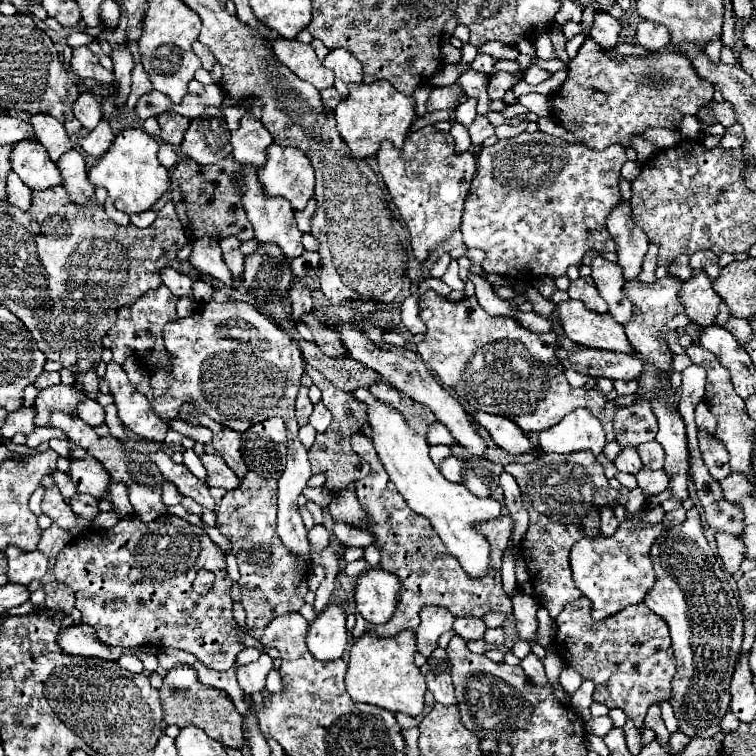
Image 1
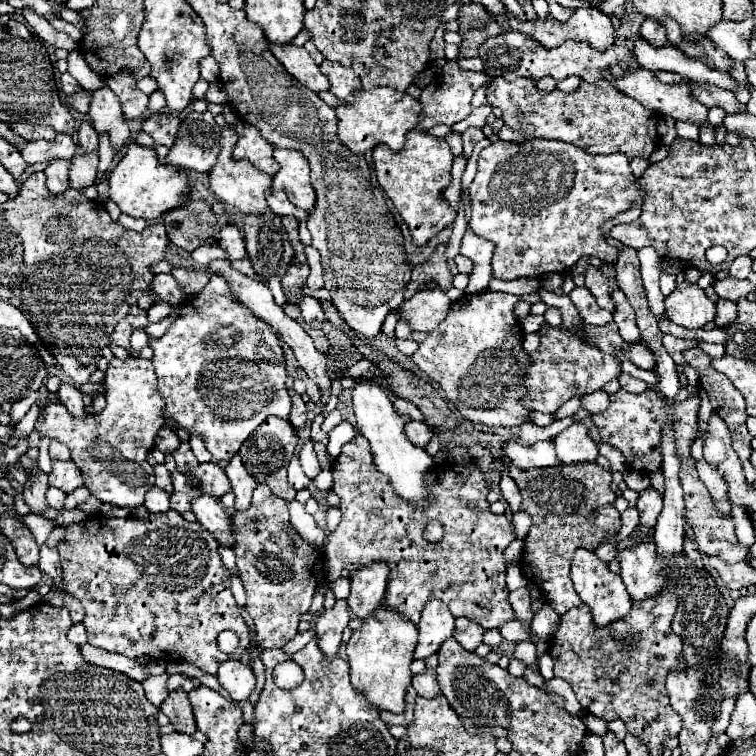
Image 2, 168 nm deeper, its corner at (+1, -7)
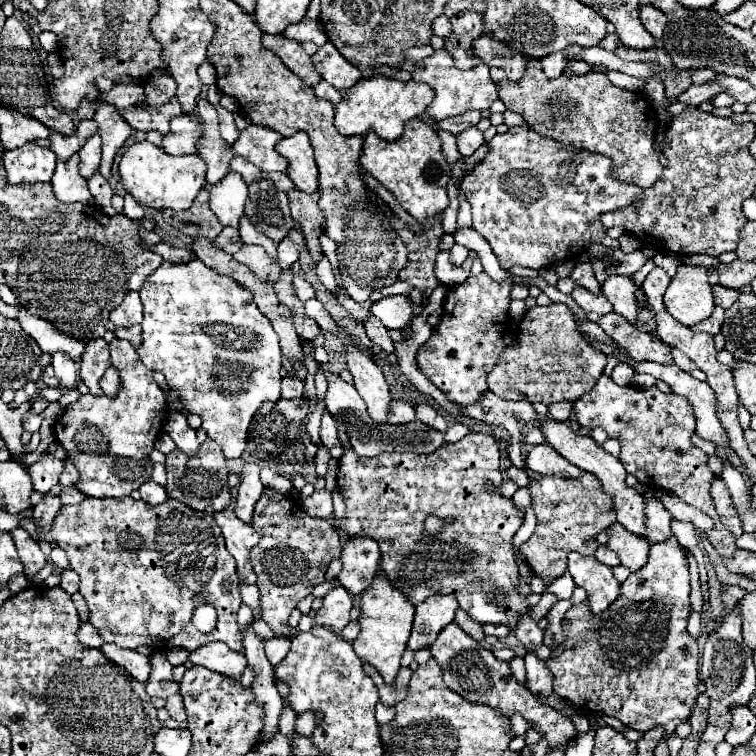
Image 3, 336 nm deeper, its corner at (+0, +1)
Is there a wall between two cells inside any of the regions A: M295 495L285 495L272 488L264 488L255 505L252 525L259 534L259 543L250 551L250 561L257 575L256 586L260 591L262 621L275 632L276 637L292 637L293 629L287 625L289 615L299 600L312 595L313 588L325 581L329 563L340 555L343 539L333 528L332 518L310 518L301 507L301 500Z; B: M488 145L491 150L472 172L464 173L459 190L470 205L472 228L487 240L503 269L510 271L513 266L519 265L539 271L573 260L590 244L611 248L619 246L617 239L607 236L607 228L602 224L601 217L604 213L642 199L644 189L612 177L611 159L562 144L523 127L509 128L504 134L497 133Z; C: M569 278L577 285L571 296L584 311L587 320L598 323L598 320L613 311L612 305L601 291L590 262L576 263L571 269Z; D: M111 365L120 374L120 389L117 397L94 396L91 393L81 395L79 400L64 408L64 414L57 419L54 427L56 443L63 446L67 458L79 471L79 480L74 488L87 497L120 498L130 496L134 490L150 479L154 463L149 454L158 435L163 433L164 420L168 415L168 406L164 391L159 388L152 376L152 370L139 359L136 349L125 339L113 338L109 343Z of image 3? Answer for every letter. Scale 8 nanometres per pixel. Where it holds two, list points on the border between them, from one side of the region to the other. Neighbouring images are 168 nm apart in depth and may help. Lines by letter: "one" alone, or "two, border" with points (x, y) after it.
A: one
B: one
C: two, border (577, 286), (584, 287), (595, 294), (602, 293)
D: one

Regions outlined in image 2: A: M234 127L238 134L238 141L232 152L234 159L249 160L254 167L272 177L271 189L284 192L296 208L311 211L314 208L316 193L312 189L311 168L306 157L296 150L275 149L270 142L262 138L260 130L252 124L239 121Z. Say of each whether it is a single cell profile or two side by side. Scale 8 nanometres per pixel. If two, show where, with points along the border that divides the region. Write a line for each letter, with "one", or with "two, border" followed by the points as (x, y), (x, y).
A: two, border (275, 149), (272, 152), (272, 157), (279, 167), (272, 177)

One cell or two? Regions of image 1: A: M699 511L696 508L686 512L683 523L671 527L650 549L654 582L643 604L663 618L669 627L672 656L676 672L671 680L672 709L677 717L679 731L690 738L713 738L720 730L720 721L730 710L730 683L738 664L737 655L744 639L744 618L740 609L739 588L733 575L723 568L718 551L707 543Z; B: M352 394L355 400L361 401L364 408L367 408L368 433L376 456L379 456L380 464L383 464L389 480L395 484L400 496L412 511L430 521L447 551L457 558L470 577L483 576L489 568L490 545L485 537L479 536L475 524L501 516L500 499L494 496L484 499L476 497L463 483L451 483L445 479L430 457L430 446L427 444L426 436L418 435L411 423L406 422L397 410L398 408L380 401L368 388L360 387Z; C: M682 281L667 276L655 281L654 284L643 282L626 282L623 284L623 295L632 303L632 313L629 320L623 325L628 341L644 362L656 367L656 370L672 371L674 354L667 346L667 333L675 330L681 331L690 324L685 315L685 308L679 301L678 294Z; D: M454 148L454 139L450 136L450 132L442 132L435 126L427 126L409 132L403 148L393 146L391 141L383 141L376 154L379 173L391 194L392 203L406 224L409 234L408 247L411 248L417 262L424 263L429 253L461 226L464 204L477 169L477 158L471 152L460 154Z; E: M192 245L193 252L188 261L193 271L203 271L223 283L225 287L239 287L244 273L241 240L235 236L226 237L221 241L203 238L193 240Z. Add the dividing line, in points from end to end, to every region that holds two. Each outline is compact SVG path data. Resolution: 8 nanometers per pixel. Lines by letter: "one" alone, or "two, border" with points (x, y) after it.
A: one
B: one
C: one
D: one
E: two, border (218, 241), (222, 259), (238, 283)

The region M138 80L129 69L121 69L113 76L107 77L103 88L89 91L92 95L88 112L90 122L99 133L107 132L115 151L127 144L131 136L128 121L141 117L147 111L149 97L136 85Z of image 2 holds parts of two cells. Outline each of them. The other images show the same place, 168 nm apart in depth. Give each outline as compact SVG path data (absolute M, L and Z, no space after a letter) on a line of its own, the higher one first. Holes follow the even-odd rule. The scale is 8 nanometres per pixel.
M121 69L105 80L105 85L120 99L122 113L128 121L147 111L149 97L136 85L138 80L129 69Z
M106 85L89 93L92 95L88 112L90 122L99 133L107 132L113 150L119 150L127 144L131 136L128 120L121 110L120 99Z

